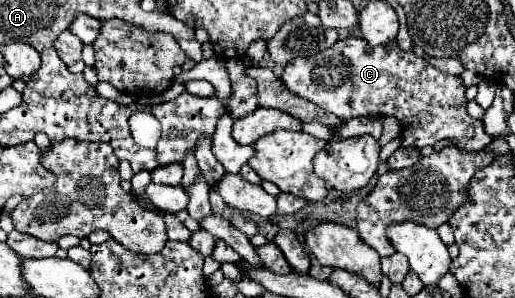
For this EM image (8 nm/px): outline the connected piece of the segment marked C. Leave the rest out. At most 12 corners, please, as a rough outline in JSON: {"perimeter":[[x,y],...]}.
{"perimeter":[[344,37],[282,83],[340,119],[398,117],[404,147],[492,141],[460,77]]}

